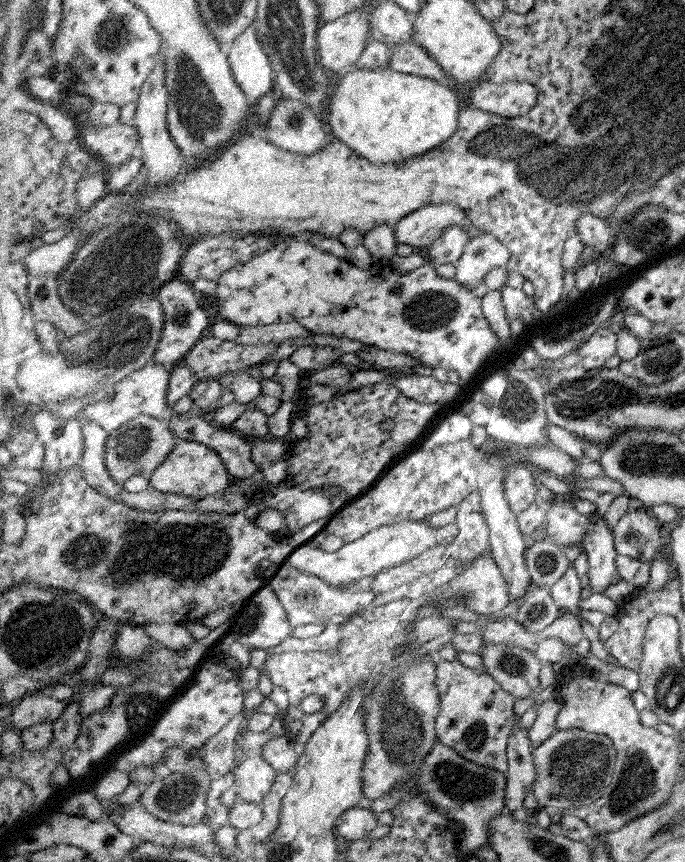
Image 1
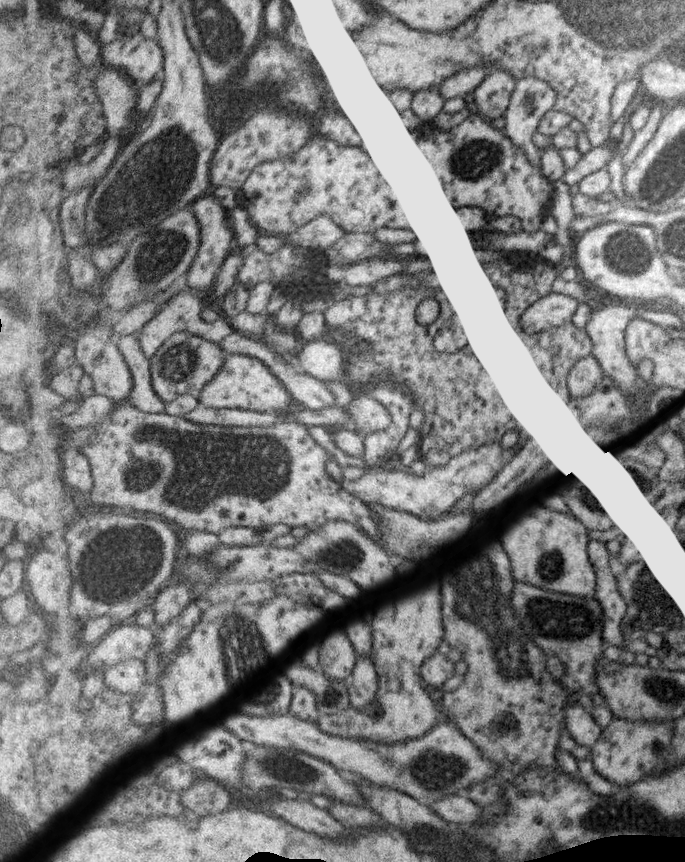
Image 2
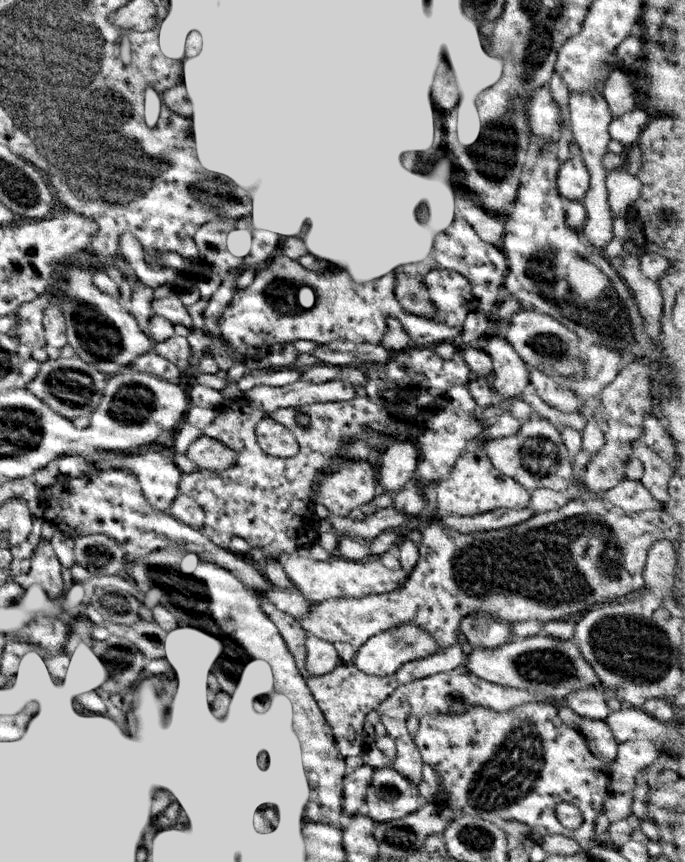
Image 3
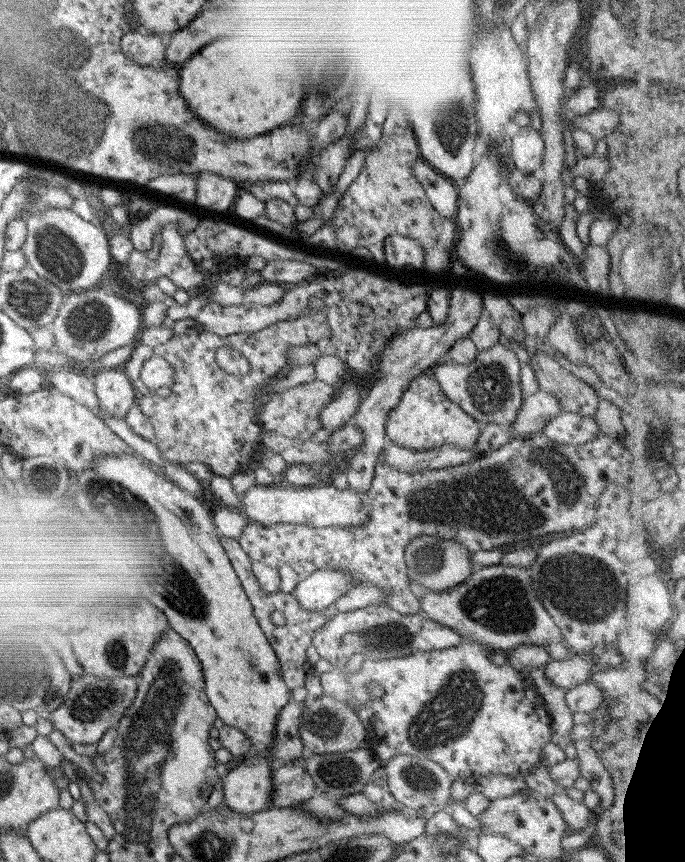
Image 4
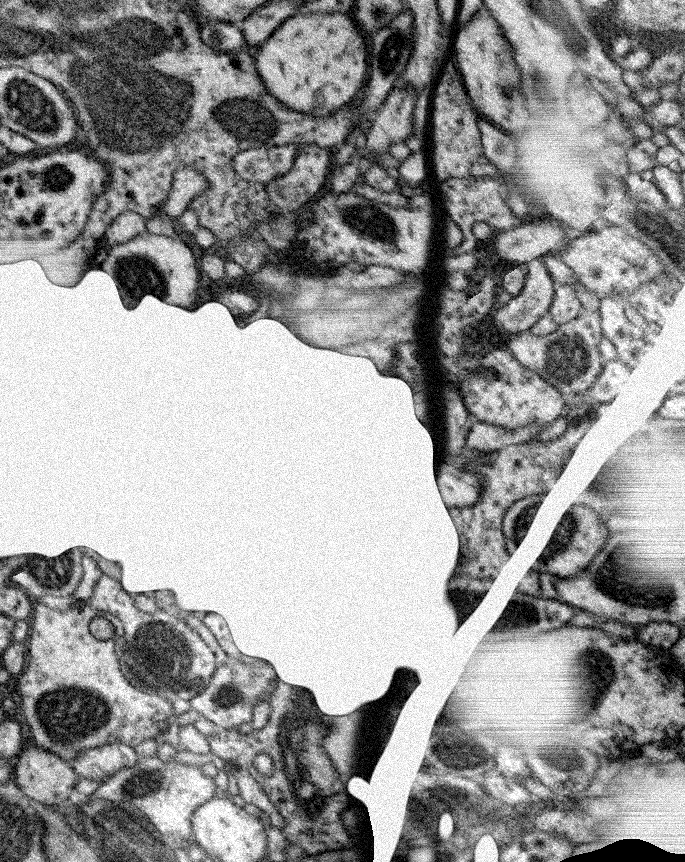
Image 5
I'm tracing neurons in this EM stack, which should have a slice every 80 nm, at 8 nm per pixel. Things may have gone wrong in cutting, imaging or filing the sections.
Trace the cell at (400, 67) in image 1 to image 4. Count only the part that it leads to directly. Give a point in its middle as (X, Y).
(212, 23)

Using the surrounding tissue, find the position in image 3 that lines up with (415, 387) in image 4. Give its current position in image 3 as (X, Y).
(462, 461)

